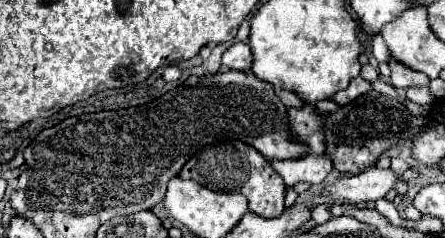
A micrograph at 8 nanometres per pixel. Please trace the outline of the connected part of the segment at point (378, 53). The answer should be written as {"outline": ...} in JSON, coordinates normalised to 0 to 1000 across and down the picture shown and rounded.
{"outline":[[[845,143],[840,168],[836,168],[836,235],[849,252],[849,261],[876,261],[876,218],[872,218],[872,193],[863,185],[858,151]]]}

